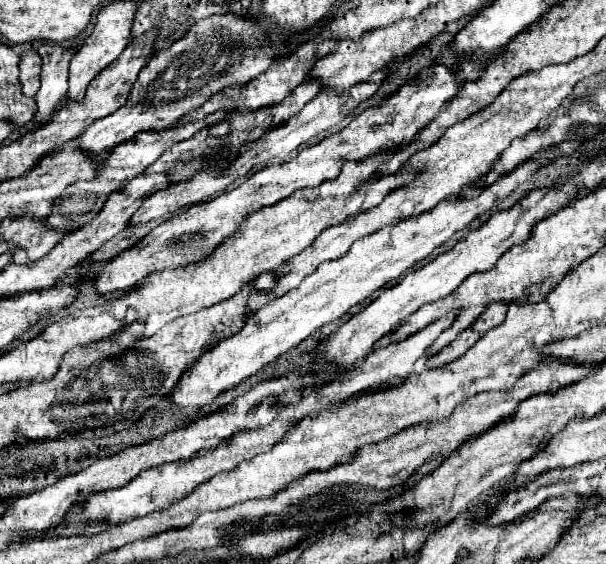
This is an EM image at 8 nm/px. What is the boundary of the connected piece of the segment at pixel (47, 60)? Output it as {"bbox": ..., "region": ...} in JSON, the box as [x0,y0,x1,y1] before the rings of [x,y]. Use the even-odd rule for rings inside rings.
{"bbox":[35,45,77,121],"region":[[[41,45],[37,49],[43,71],[41,71],[41,89],[35,95],[37,101],[37,121],[45,121],[53,115],[55,107],[65,99],[67,95],[67,73],[69,73],[69,61],[77,53],[75,47],[59,47],[59,45]]]}

